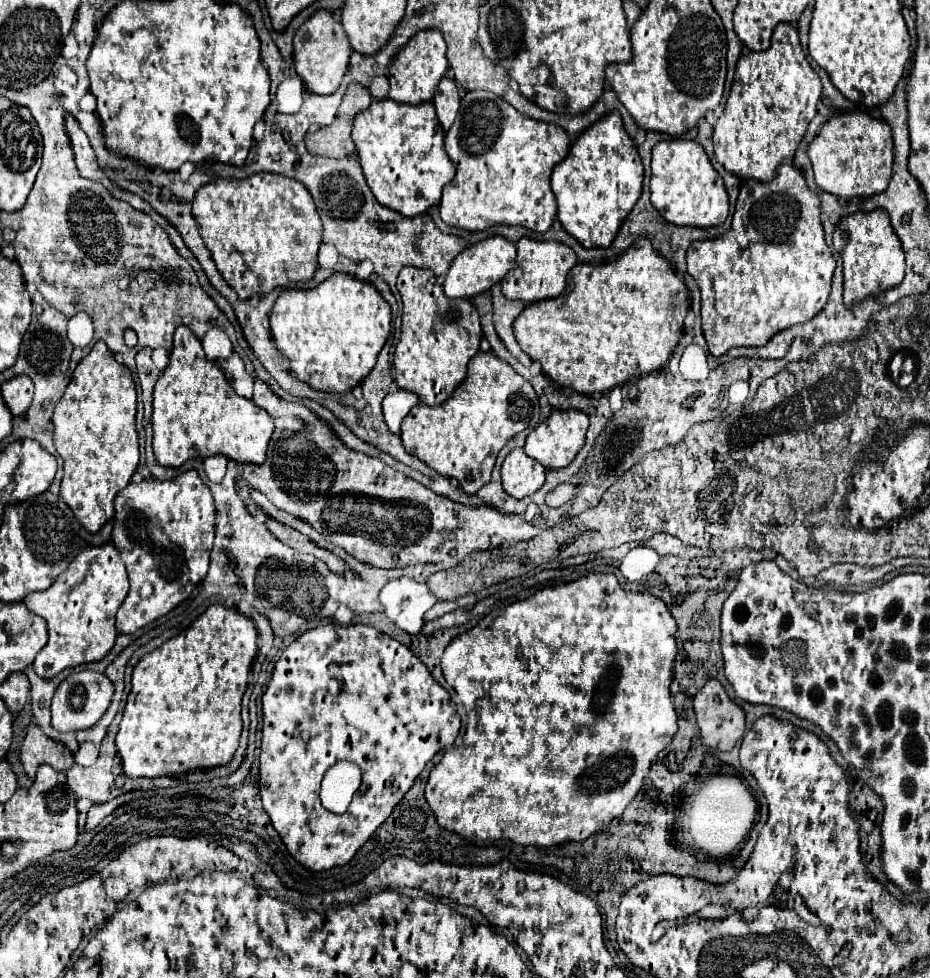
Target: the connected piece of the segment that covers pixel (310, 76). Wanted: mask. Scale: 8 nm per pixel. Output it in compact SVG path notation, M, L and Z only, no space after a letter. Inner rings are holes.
M326 9L316 11L296 33L294 37L294 67L304 81L304 85L318 93L328 95L334 93L348 69L348 61L352 55L352 45L348 41L348 35L342 27L342 21L334 19L334 15Z

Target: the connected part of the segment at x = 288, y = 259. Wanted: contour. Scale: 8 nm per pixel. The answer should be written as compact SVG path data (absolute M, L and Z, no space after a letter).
M258 173L248 179L220 177L196 191L192 213L200 225L204 245L210 249L220 275L238 293L240 299L250 299L254 293L270 293L272 289L284 287L290 281L310 281L318 269L322 221L318 217L310 191L296 179L274 173Z

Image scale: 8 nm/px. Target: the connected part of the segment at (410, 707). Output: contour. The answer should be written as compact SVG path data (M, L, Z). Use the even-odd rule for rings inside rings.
M336 623L310 629L284 649L262 697L262 717L262 805L288 853L312 871L348 863L410 791L426 763L456 741L462 725L450 693L414 657L410 647L368 625L344 627ZM338 761L352 761L362 767L358 795L354 795L354 803L342 815L326 811L318 799L322 775Z

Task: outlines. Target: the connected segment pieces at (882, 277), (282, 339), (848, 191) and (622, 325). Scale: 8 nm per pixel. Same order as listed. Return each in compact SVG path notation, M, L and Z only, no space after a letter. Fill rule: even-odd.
M884 209L870 213L854 213L844 217L834 231L834 249L840 253L844 263L844 305L854 307L856 303L894 289L904 279L904 251L900 239L894 235L890 217Z
M332 273L316 289L284 289L270 313L270 329L290 359L290 371L314 389L352 391L370 373L390 333L390 305L368 281Z
M864 111L842 113L828 119L808 147L816 185L836 197L872 197L882 193L890 181L894 161L892 127Z
M638 237L618 259L590 265L576 263L568 275L568 287L556 299L536 301L524 307L514 321L514 337L522 351L542 363L542 371L562 387L572 387L578 393L606 393L630 377L658 371L670 359L682 329L688 309L686 285L678 279L672 265L654 251L650 239Z

